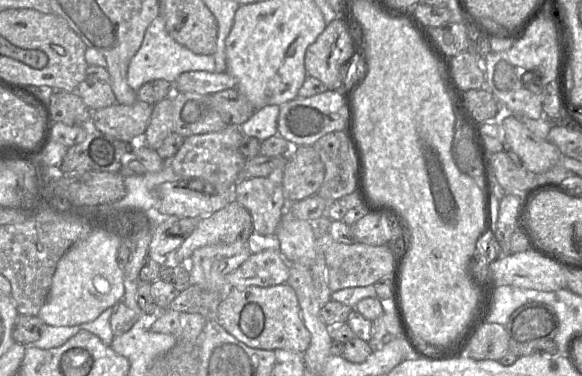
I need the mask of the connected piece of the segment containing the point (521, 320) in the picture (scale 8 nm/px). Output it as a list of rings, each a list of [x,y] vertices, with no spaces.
[[[527,302],[516,309],[504,325],[509,350],[518,357],[527,356],[558,332],[558,318],[554,308],[543,302]]]

